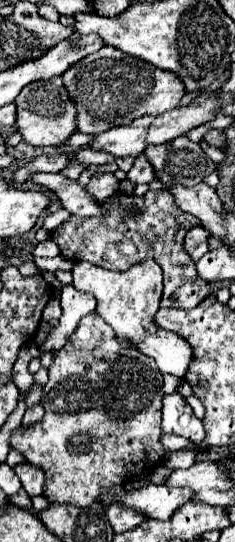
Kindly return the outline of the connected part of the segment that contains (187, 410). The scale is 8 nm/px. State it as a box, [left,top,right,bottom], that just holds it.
[161,392,205,444]

